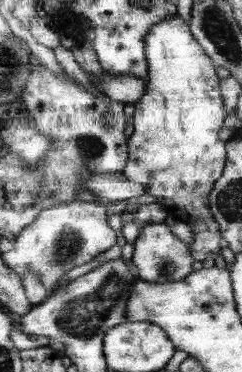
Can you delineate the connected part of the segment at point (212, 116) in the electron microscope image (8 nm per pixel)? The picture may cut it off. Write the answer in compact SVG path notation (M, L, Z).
M179 17L153 25L145 45L147 90L135 103L129 160L122 173L131 182L146 184L147 194L157 196L169 215L193 228L195 241L189 248L194 260L215 259L221 232L207 202L226 165L225 142L219 138L226 115L214 62L197 42L191 27Z

